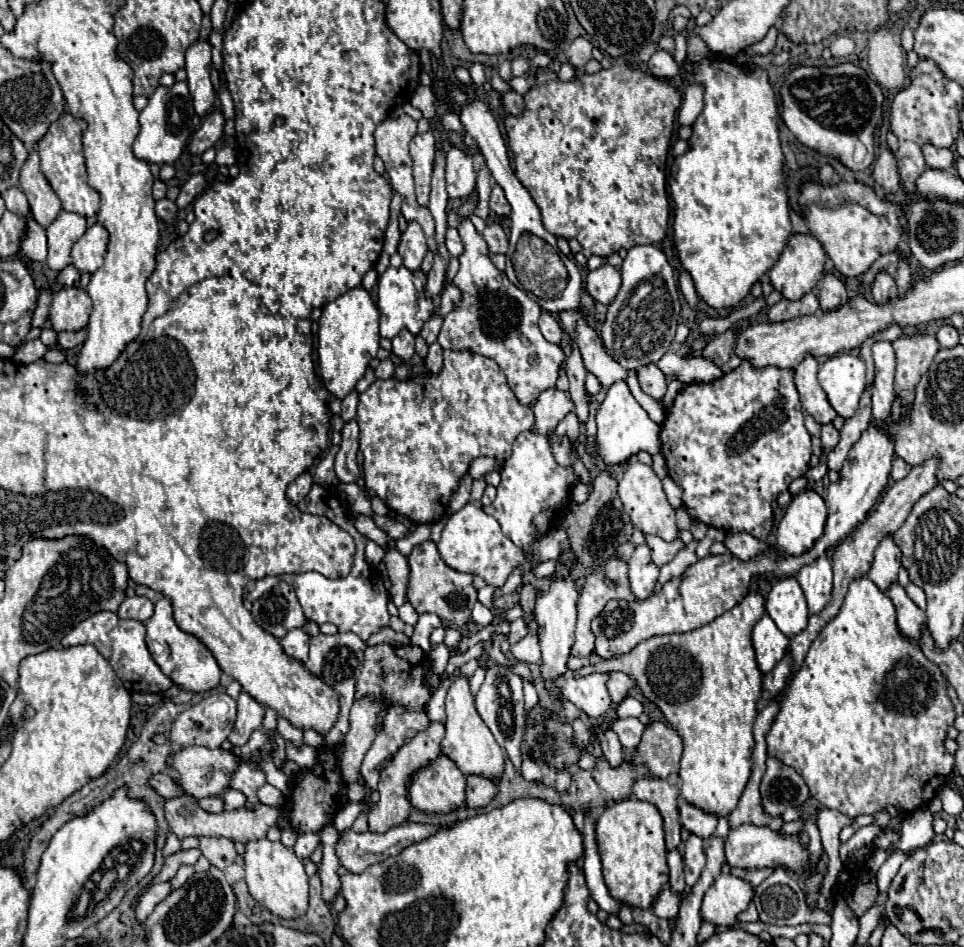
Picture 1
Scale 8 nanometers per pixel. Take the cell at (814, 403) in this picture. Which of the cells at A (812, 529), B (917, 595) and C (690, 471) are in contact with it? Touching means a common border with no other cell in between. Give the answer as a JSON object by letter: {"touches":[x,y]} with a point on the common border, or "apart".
{"A":"apart","B":"apart","C":{"touches":[797,392]}}

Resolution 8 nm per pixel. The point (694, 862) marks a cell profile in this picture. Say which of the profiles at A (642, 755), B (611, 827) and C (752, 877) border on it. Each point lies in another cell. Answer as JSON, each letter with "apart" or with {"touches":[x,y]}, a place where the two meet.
{"A":"apart","B":"apart","C":"apart"}

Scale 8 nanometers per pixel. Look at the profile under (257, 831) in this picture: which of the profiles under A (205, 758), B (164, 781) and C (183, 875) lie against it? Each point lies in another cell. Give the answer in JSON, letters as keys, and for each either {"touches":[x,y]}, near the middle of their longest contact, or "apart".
{"A":{"touches":[191,795]},"B":{"touches":[175,797]},"C":"apart"}

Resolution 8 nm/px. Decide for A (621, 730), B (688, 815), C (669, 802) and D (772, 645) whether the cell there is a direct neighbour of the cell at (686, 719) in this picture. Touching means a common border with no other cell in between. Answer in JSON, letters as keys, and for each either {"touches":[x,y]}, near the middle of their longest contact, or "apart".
{"A":"apart","B":{"touches":[699,808]},"C":{"touches":[678,793]},"D":{"touches":[753,645]}}

